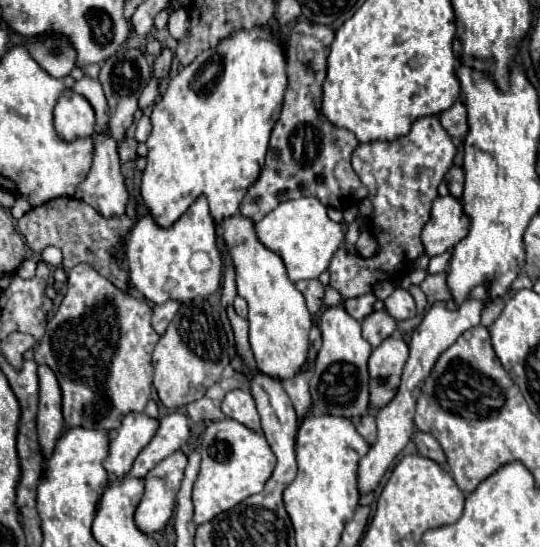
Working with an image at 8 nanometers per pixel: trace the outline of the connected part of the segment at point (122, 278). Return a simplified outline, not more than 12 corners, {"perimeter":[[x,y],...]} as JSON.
{"perimeter":[[57,197],[17,221],[27,245],[55,245],[63,269],[89,263],[129,293],[115,247],[133,227]]}

